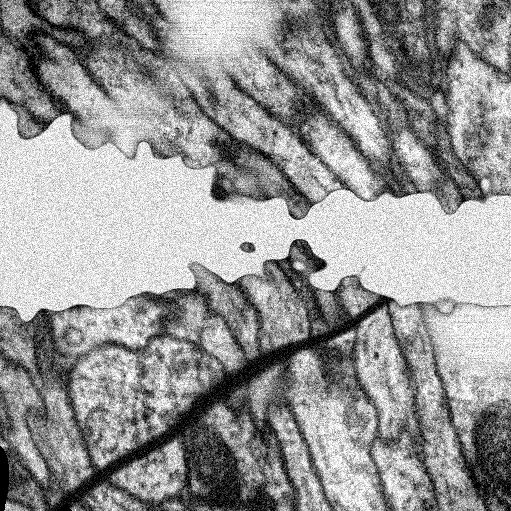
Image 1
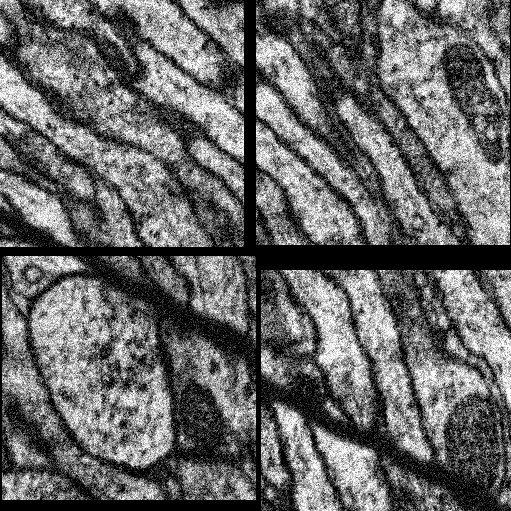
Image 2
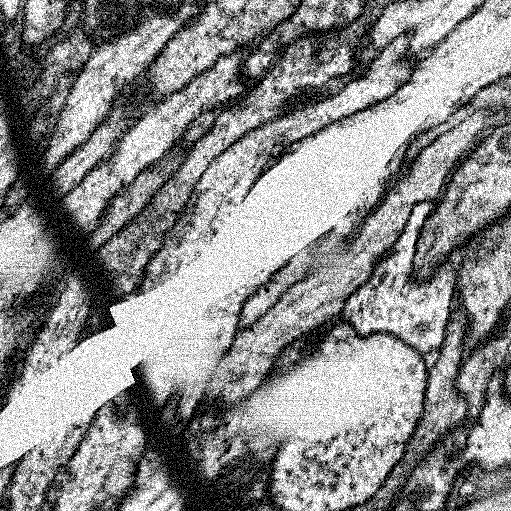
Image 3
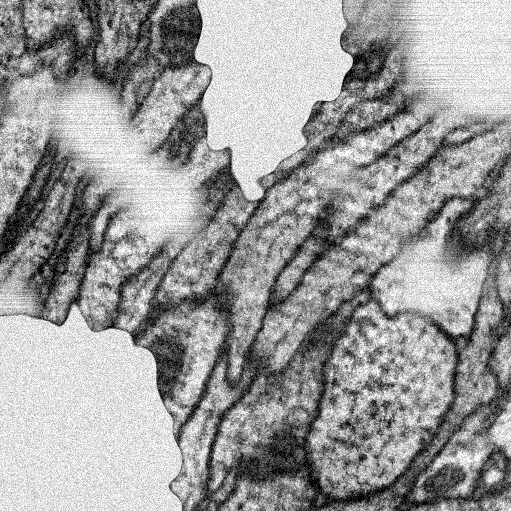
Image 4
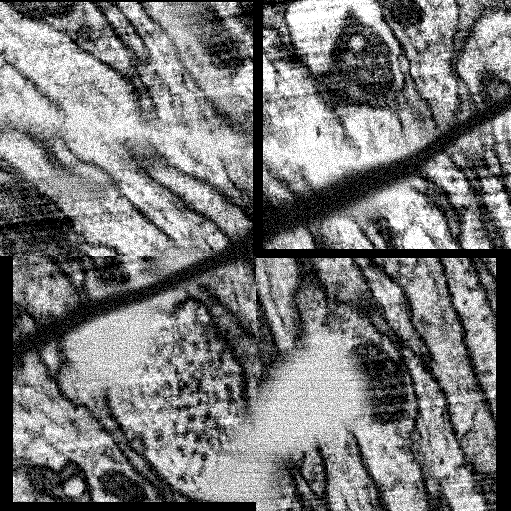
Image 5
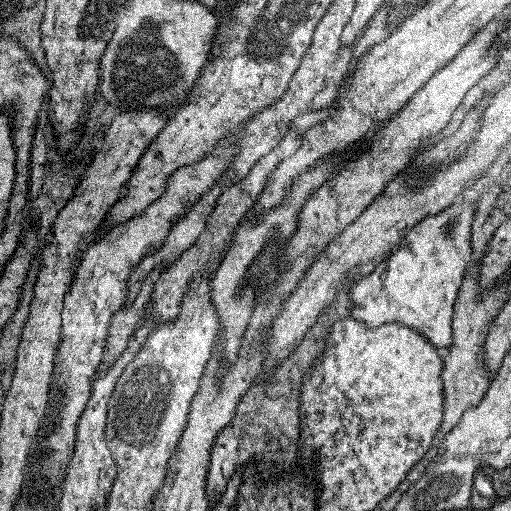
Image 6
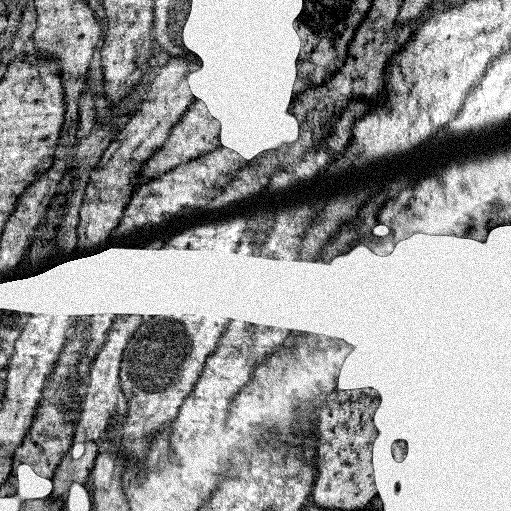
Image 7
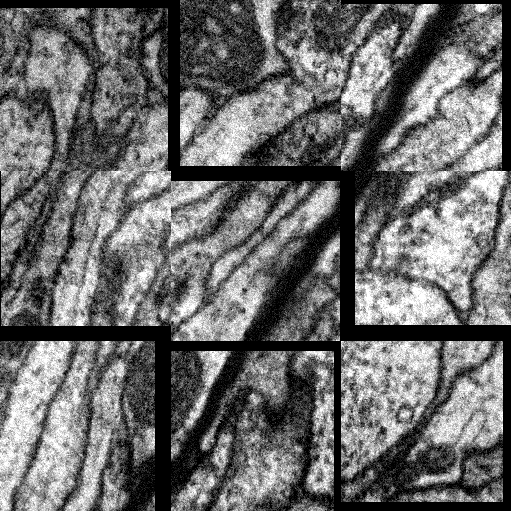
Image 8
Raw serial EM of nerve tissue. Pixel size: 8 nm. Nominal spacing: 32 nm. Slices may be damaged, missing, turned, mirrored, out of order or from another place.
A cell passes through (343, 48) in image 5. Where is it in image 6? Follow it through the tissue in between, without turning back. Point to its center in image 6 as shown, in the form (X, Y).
(160, 44)

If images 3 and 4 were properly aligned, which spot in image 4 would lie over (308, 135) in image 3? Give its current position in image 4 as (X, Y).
(374, 162)

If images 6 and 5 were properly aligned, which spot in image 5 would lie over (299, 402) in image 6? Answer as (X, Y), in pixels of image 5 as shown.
(249, 382)

